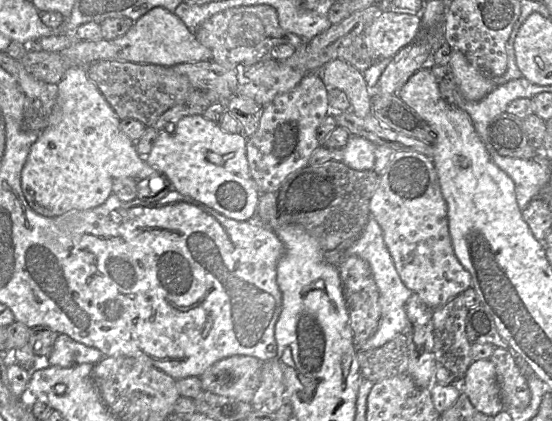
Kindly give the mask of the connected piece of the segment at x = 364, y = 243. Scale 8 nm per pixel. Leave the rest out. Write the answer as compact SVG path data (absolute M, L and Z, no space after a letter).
M369 216L369 219L354 243L339 251L325 252L326 260L337 267L340 256L356 255L365 260L372 272L374 281L379 292L379 305L381 316L375 333L361 345L356 346L358 350L371 350L383 346L409 327L409 320L406 314L405 305L412 291L401 281L383 240L382 230L377 221Z

